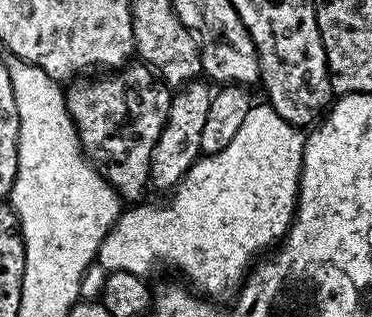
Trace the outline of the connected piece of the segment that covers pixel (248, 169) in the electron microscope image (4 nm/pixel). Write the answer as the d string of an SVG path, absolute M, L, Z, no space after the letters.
M253 104L243 119L243 124L239 127L239 132L235 133L231 142L222 151L214 154L206 154L194 162L193 167L181 177L175 189L168 195L169 203L166 206L141 206L133 204L128 208L122 209L115 224L103 236L103 244L99 244L97 262L103 264L103 268L109 272L131 272L135 276L145 278L149 276L156 266L174 266L187 281L194 291L200 292L205 296L217 296L213 294L225 294L229 289L240 287L247 271L254 265L258 256L264 255L270 248L276 247L277 243L285 237L289 230L289 225L293 222L293 213L297 210L297 193L299 192L299 180L301 179L301 165L303 164L303 154L305 148L306 135L302 127L292 126L279 112L275 112L273 107L268 104Z

